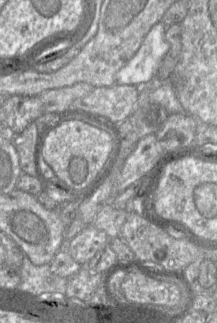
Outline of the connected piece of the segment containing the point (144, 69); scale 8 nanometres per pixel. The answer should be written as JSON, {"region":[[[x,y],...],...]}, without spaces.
{"region":[[[161,21],[152,26],[136,53],[116,73],[115,83],[122,85],[135,85],[136,87],[152,84],[152,80],[156,76],[161,61],[170,49],[170,45],[165,39],[165,30],[166,26]]]}

